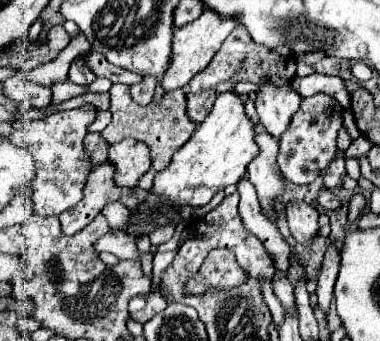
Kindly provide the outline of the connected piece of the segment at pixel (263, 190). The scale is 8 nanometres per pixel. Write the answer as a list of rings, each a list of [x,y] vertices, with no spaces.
[[[260,133],[260,135],[256,135],[256,143],[260,147],[260,153],[248,165],[248,179],[256,187],[264,215],[270,217],[272,223],[276,223],[276,215],[272,211],[272,201],[278,193],[284,191],[284,177],[276,163],[278,141],[274,141],[272,135],[268,135],[268,133]]]

